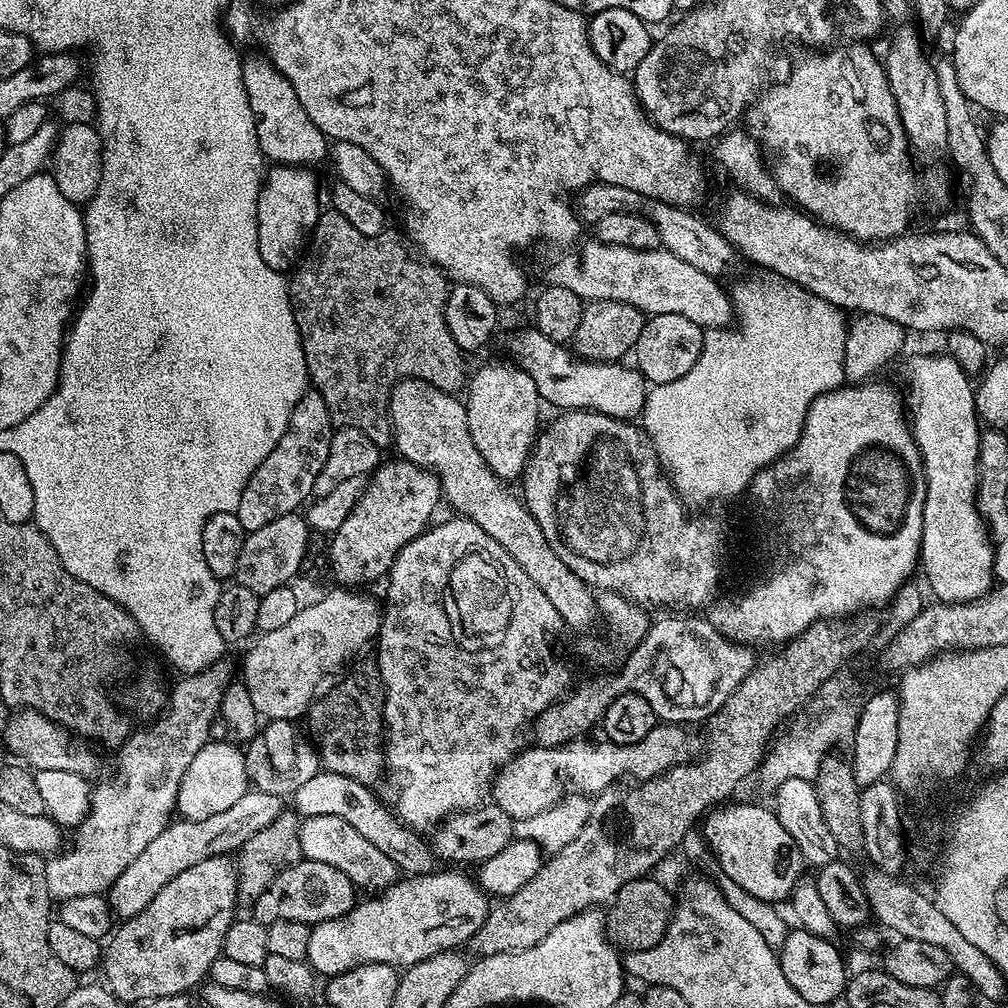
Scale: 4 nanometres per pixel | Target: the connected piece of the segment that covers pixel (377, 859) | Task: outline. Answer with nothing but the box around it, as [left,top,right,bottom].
[300,814,398,894]

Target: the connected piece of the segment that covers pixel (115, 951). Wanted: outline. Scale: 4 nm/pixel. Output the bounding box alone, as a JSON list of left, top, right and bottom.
[102,856,238,1006]

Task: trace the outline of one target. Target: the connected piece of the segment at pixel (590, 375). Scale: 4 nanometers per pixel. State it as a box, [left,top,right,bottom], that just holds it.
[512,326,646,421]

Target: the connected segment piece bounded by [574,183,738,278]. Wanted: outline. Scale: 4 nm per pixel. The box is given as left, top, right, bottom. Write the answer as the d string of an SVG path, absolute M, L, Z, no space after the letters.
M588 184L580 189L574 200L576 215L585 225L595 226L602 218L610 218L610 214L631 212L642 214L658 230L660 247L665 248L674 258L682 258L682 262L695 266L707 276L723 277L723 272L732 268L732 263L738 260L734 245L720 233L719 227L707 224L700 216L695 216L692 210L678 204L667 204L661 200L649 200L647 196L634 190L626 190L626 186L613 184Z

